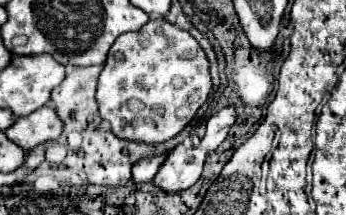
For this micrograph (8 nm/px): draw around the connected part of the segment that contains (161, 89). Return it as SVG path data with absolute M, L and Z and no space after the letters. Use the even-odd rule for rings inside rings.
M164 18L148 20L138 32L122 34L100 72L96 102L114 136L130 142L162 144L178 136L212 92L210 60L200 44Z

